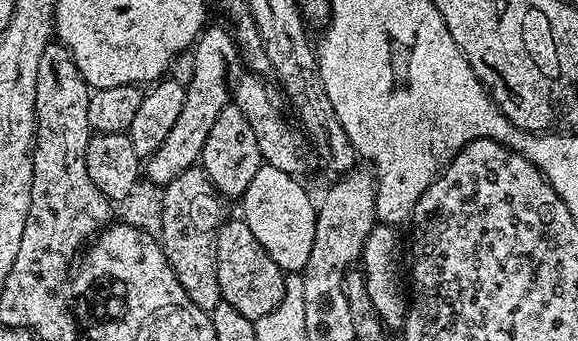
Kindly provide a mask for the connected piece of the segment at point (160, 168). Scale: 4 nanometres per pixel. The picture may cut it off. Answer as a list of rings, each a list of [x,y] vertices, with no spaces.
[[[206,26],[197,36],[197,42],[191,50],[195,57],[195,74],[191,76],[191,81],[185,84],[183,109],[171,128],[171,133],[163,137],[163,145],[159,145],[159,149],[148,155],[143,163],[144,178],[149,178],[158,185],[175,181],[179,173],[183,173],[200,160],[203,145],[207,145],[207,137],[211,137],[211,129],[219,118],[219,113],[223,113],[223,109],[230,106],[233,85],[243,71],[241,51],[228,26]]]

